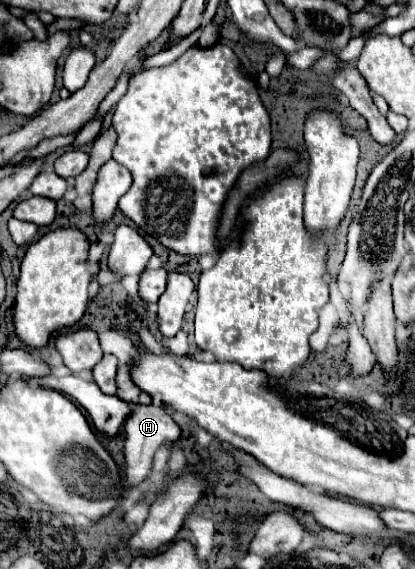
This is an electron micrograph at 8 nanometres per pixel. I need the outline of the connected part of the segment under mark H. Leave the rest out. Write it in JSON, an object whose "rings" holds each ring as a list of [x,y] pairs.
{"rings":[[[134,404],[134,410],[130,412],[130,416],[126,418],[126,424],[124,424],[124,432],[126,432],[126,446],[124,446],[124,456],[126,456],[126,478],[128,478],[128,484],[130,486],[136,486],[140,484],[150,468],[152,468],[152,458],[154,458],[154,452],[164,444],[164,442],[176,442],[180,438],[180,428],[178,424],[172,420],[172,416],[166,412],[166,408],[162,404],[146,404],[146,406],[136,406]]]}

